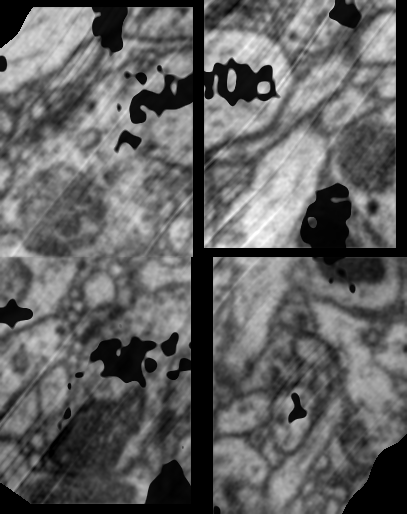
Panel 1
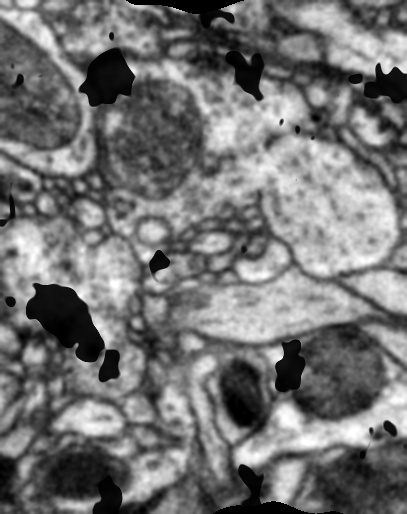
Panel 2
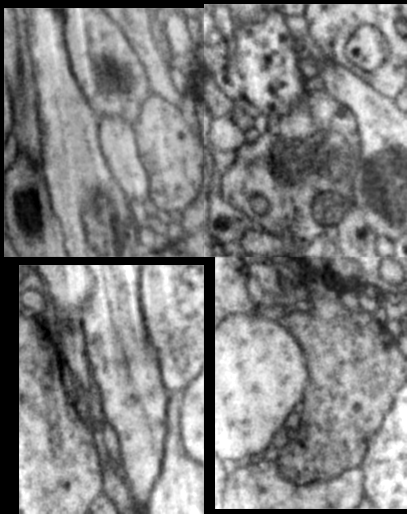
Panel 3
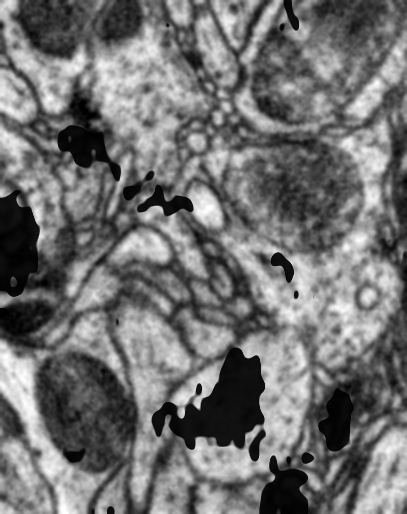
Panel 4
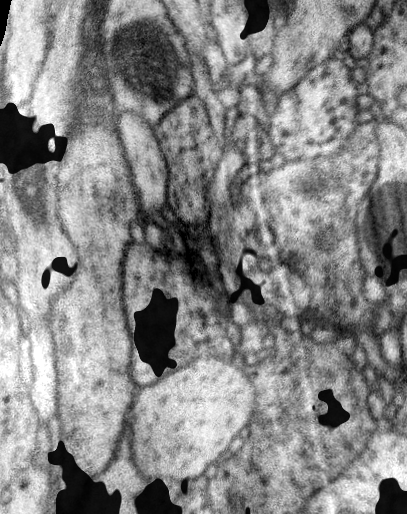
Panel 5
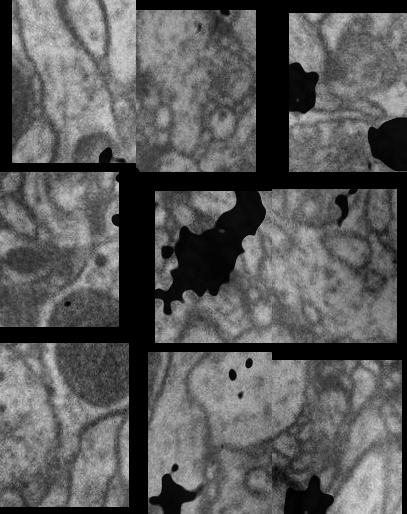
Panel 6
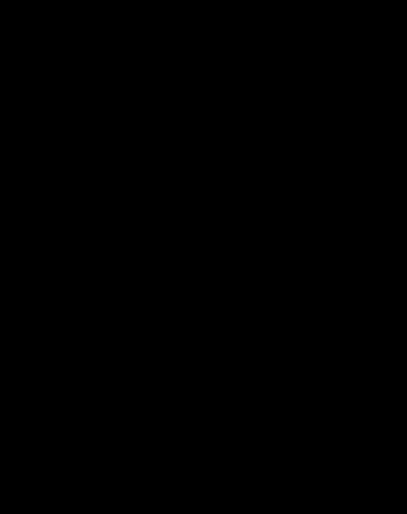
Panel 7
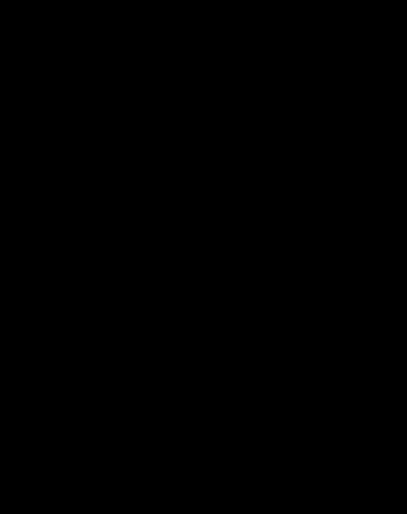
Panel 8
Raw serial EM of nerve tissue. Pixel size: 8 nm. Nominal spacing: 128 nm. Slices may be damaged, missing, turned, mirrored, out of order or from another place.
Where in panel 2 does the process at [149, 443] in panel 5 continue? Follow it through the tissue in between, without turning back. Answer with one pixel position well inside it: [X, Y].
[334, 216]

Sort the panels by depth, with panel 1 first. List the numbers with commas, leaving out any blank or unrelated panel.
1, 2, 4, 6, 3, 5

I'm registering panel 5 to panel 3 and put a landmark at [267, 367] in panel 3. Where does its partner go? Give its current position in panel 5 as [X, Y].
[229, 401]

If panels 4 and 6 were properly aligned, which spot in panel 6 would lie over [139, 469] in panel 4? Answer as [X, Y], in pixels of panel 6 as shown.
[161, 429]

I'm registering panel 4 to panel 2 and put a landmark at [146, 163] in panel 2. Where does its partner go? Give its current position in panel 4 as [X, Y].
[271, 194]

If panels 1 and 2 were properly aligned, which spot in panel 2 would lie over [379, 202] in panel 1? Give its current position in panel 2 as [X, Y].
[301, 400]

